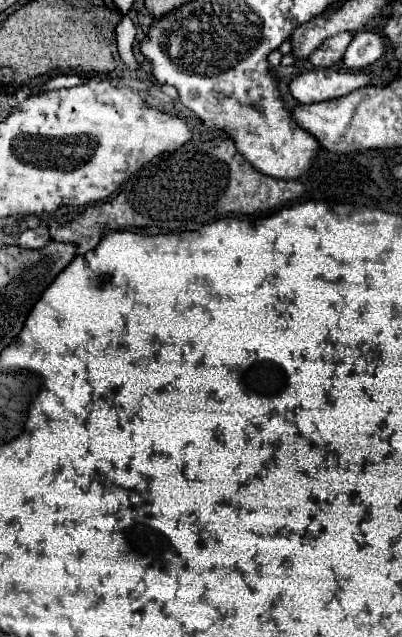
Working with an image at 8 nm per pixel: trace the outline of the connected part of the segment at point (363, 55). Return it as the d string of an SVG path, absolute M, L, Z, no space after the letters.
M362 30L354 34L354 40L346 48L344 64L348 68L366 68L374 64L386 50L386 38L372 30Z

